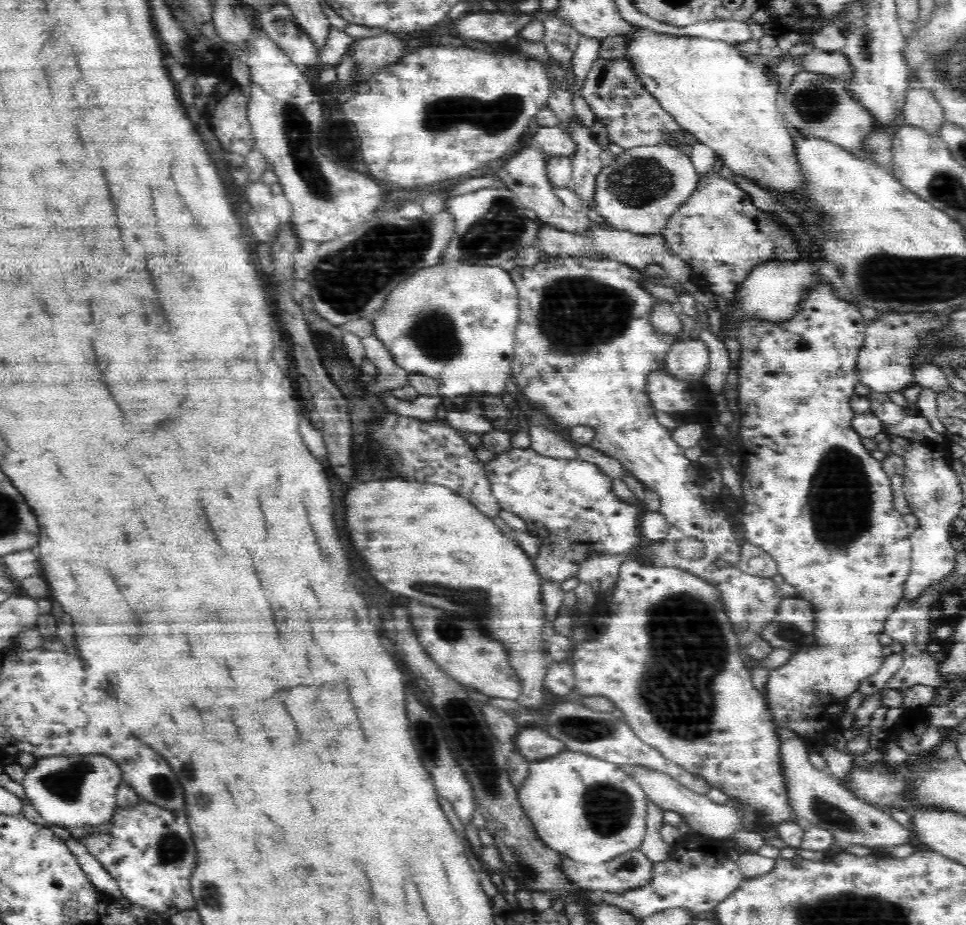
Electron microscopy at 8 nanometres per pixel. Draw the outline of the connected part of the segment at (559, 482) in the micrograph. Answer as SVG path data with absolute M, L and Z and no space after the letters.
M510 446L504 452L493 452L492 458L481 462L485 478L489 482L491 496L501 510L512 512L524 520L530 536L540 542L540 552L531 561L540 584L562 584L576 578L586 562L592 558L616 558L620 554L632 552L644 542L640 534L640 522L647 509L641 502L618 498L612 488L613 477L608 476L593 462L581 458L554 457L536 452L534 449Z

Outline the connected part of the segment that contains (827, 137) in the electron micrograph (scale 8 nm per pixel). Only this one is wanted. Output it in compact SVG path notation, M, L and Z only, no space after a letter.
M814 71L798 72L790 86L780 94L780 107L785 121L797 137L827 141L857 158L872 162L875 150L867 146L867 139L878 130L876 113L864 107L849 86L837 77Z

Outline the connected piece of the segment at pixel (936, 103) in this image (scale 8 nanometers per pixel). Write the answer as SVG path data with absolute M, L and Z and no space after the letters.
M922 84L906 90L901 110L904 122L925 128L933 134L941 130L944 109L934 91Z

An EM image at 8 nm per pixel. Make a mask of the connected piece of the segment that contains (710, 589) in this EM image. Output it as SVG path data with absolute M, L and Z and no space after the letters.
M628 559L619 564L616 581L601 599L610 602L610 606L606 610L610 610L614 614L606 614L594 622L594 626L596 626L594 636L598 642L584 640L575 646L574 654L570 660L574 672L574 686L571 691L581 695L600 694L612 699L612 702L617 706L617 712L625 717L626 722L644 742L656 748L668 760L680 764L690 774L700 777L710 789L724 792L728 798L736 800L740 806L746 806L748 812L754 812L754 830L758 833L768 832L774 826L777 828L782 822L795 822L795 824L807 826L790 802L788 777L784 773L786 770L785 759L781 749L781 728L776 724L774 715L761 690L757 690L755 687L751 670L746 667L746 662L739 652L740 642L738 642L737 626L733 624L729 612L727 612L726 603L722 601L722 591L718 589L718 585L700 577L700 575L692 574L692 571L680 569L680 567L647 564Z

